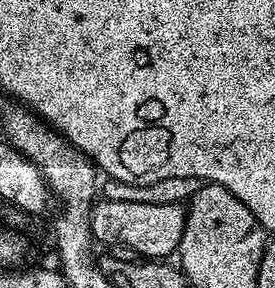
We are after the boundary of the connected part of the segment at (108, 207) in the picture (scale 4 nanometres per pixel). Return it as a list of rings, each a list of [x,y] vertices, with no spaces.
[[[99,200],[92,210],[90,231],[95,242],[115,247],[123,245],[138,252],[142,259],[170,259],[177,254],[178,244],[184,235],[186,222],[185,208],[174,201],[102,201]]]

